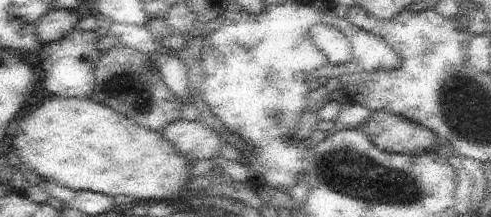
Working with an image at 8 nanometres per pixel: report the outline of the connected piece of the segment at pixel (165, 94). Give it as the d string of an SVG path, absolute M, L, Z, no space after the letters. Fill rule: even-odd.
M116 43L95 65L97 79L93 95L90 98L93 101L108 105L113 111L135 121L137 125L142 125L153 131L163 131L165 127L169 127L171 123L175 123L175 121L182 118L182 101L178 96L174 95L173 91L161 79L160 69L157 69L157 65L155 65L157 57L159 57L157 53L142 52L141 50Z

